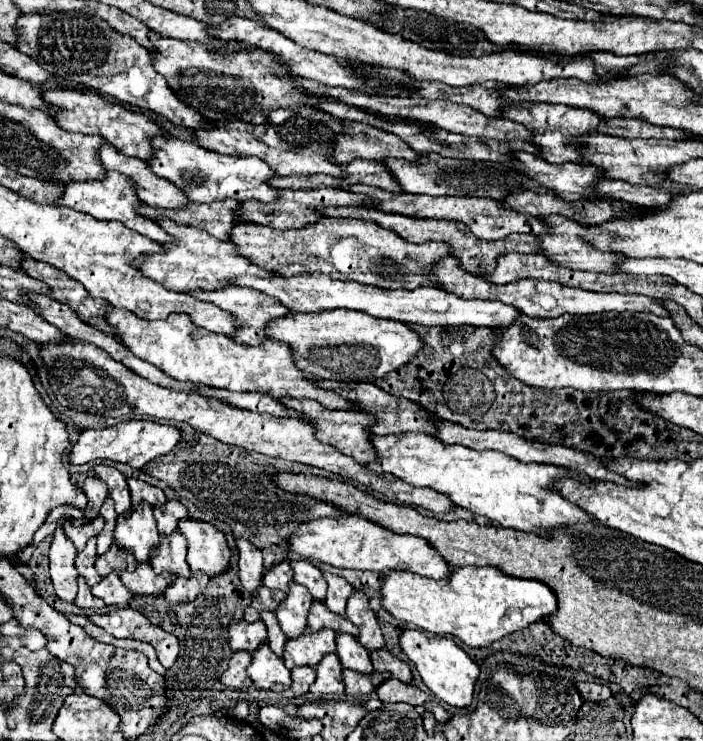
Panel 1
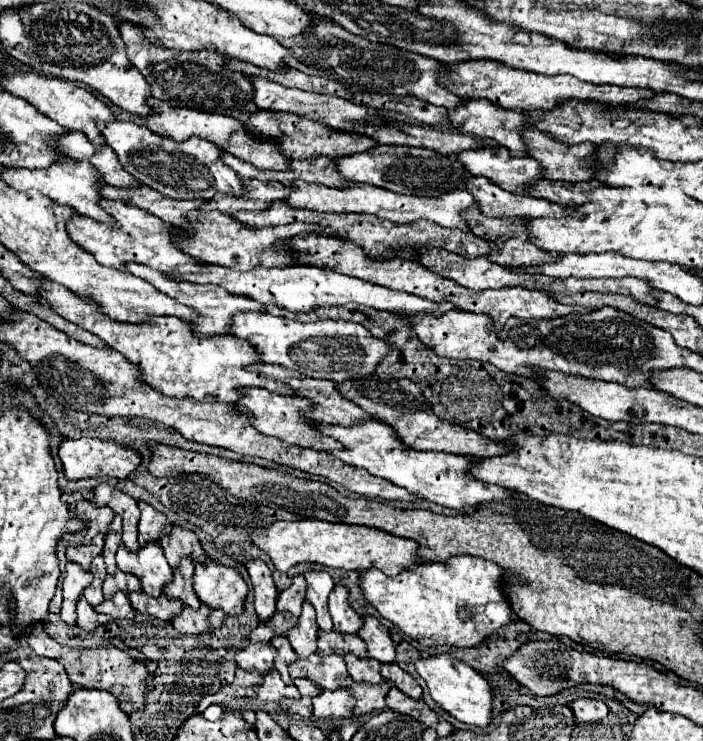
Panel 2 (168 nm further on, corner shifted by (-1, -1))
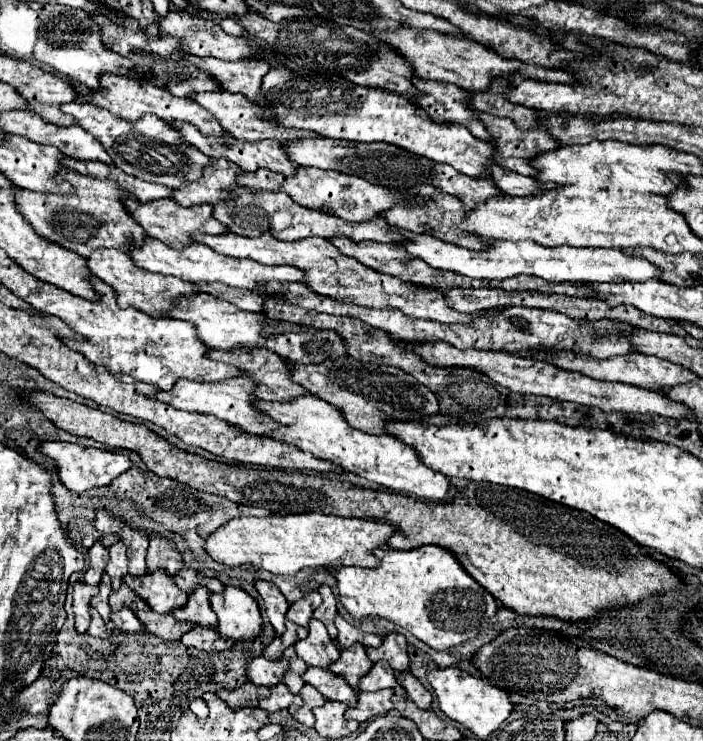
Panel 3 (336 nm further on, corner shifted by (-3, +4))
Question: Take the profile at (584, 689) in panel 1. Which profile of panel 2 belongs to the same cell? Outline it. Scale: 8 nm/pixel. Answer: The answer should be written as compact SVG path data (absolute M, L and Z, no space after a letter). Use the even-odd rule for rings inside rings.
M577 698L573 704L573 714L577 718L577 724L591 724L599 722L609 714L609 708L603 700L597 698Z

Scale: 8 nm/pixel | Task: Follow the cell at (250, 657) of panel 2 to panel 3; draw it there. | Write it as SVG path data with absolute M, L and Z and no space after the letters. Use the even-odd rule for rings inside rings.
M255 657L247 667L249 681L263 687L275 687L277 683L283 681L283 675L287 671L289 671L289 663L285 659L269 661L265 657Z

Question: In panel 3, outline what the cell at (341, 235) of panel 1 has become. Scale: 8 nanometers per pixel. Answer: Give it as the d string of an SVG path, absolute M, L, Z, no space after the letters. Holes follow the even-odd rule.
M123 199L123 205L127 207L127 213L145 229L147 235L167 243L169 247L177 247L183 249L187 247L191 241L189 233L191 231L203 231L203 233L223 233L229 231L227 227L223 227L223 223L215 221L211 215L211 205L193 205L193 207L181 207L177 205L173 199L153 199L149 203L141 203L137 199Z

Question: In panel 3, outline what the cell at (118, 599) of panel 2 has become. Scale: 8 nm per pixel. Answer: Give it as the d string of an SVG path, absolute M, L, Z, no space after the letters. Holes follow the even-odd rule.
M123 609L119 613L111 613L107 629L123 631L123 633L143 633L145 625L135 617L135 613L131 609Z

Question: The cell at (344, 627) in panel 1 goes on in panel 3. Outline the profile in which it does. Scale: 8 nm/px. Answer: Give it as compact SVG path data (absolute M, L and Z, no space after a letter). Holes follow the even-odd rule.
M355 643L355 647L349 647L347 651L341 651L339 663L333 663L329 669L335 675L343 677L355 689L355 693L359 695L359 679L363 675L367 675L371 671L371 667L373 667L373 663L367 657L365 647L359 647L359 643Z

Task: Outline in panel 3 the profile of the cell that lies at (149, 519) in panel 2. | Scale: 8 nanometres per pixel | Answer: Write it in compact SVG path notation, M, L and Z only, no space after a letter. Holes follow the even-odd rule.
M157 535L149 539L149 549L147 549L147 571L149 573L163 569L169 577L175 577L179 571L179 563L183 563L183 559L173 549L171 541L157 537Z

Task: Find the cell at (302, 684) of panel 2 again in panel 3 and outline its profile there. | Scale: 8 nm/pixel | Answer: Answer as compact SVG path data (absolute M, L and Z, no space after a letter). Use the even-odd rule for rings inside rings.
M305 685L299 695L301 695L305 707L309 707L309 709L315 709L315 707L319 707L319 705L325 703L323 695L319 695L319 691L315 687L311 687L311 685Z

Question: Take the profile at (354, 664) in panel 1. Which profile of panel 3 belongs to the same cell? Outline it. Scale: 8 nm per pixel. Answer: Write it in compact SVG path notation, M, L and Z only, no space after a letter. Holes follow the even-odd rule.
M375 663L371 675L367 675L367 679L363 679L363 683L359 683L361 691L379 691L379 689L395 689L395 695L405 697L405 691L401 691L395 673L391 671L391 667L387 663Z

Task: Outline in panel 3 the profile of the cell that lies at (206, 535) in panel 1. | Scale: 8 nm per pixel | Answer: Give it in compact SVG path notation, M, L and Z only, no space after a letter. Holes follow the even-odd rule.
M225 587L223 595L211 595L211 607L219 617L221 639L235 643L257 639L263 631L259 607L251 595L239 587Z

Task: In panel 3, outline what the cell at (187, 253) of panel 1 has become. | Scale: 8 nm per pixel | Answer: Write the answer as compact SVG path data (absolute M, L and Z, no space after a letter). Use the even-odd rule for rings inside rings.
M63 169L59 173L59 181L69 181L75 187L75 193L61 195L61 193L35 193L19 189L15 191L15 203L19 207L19 213L23 219L35 229L35 233L51 243L57 243L81 257L87 257L95 249L113 247L119 251L129 251L133 245L143 243L145 231L139 227L131 215L127 215L121 197L133 197L127 195L127 191L119 191L115 183L109 179L95 179L89 175L81 175L73 169Z

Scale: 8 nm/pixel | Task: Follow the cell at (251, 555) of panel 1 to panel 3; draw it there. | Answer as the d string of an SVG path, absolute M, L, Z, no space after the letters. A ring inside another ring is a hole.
M255 581L255 589L259 591L261 599L265 601L265 613L269 617L271 625L275 627L277 635L283 635L283 631L285 631L285 613L289 609L287 599L277 589L277 585L267 583L267 581Z

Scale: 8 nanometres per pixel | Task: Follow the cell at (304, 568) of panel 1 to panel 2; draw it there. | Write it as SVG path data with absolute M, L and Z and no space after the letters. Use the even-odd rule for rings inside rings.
M311 570L311 572L305 572L303 576L307 580L307 600L313 604L317 612L317 624L321 630L329 632L333 624L327 610L327 596L333 590L333 578L321 570Z

